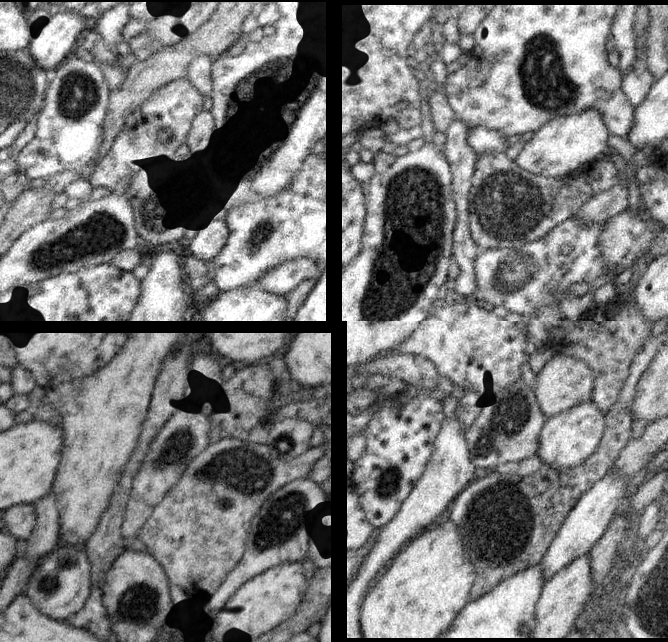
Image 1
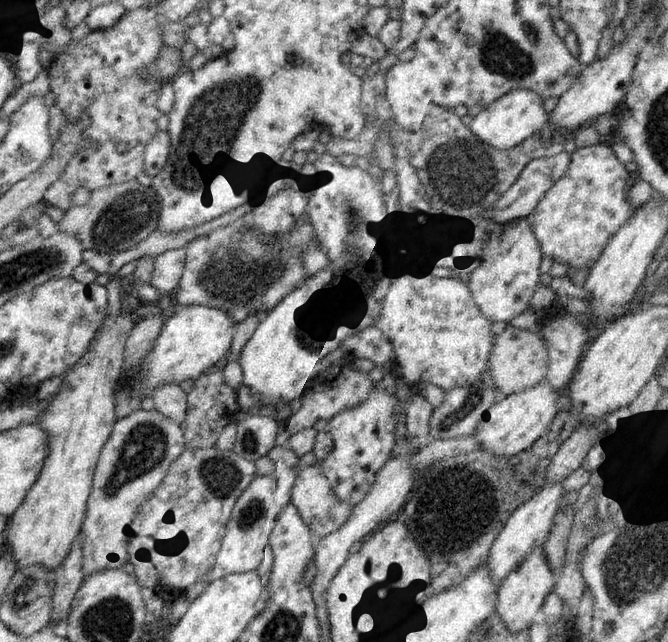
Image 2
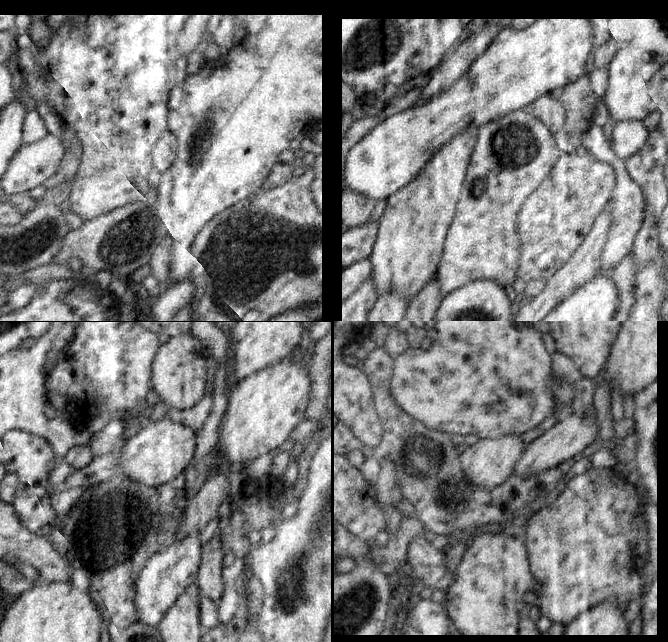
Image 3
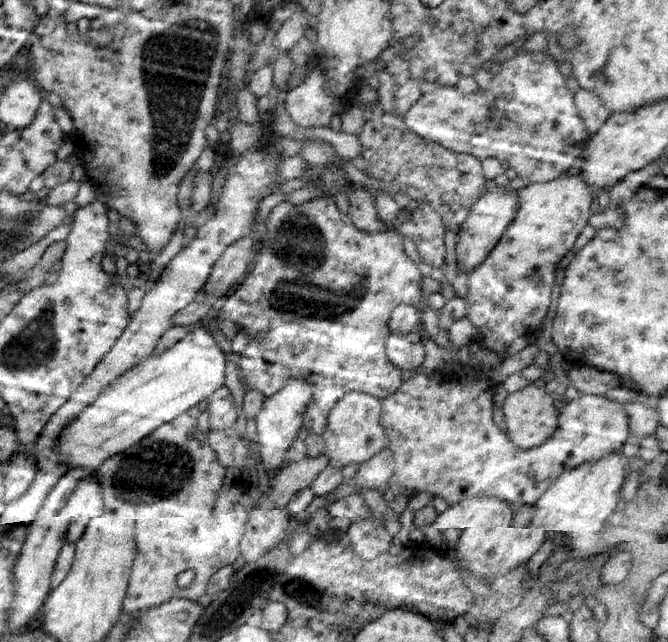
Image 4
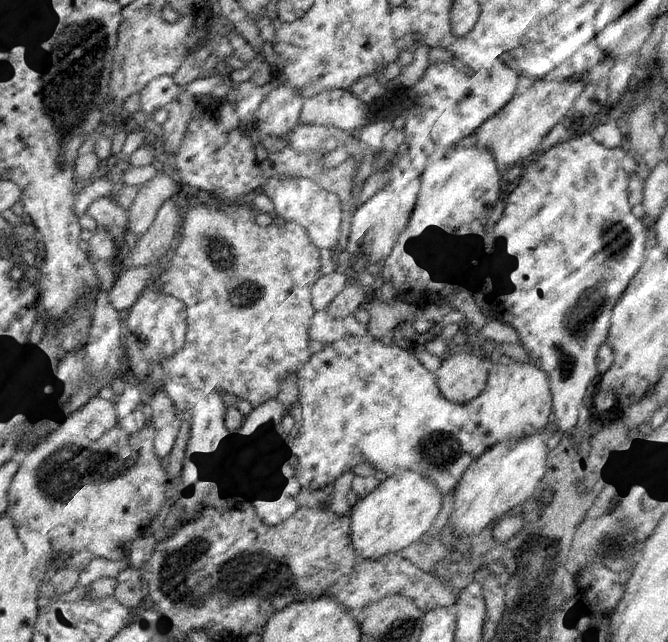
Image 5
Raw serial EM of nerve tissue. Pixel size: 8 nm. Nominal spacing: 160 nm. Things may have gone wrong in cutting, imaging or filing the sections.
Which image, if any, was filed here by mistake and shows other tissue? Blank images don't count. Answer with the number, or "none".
none

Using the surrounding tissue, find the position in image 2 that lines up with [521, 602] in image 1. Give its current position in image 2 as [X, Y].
[489, 576]

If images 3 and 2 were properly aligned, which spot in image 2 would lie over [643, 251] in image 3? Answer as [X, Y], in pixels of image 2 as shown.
[283, 523]

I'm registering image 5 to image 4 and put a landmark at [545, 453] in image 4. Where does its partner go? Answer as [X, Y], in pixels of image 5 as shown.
[483, 406]

